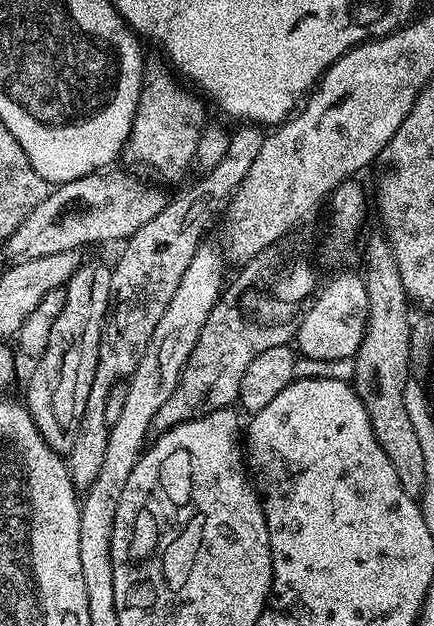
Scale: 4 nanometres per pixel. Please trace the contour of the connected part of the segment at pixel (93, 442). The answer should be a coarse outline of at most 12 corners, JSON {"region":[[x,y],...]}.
{"region":[[263,129],[229,133],[203,180],[121,245],[96,374],[65,457],[90,488],[109,392],[134,375],[206,227],[238,191]]}

